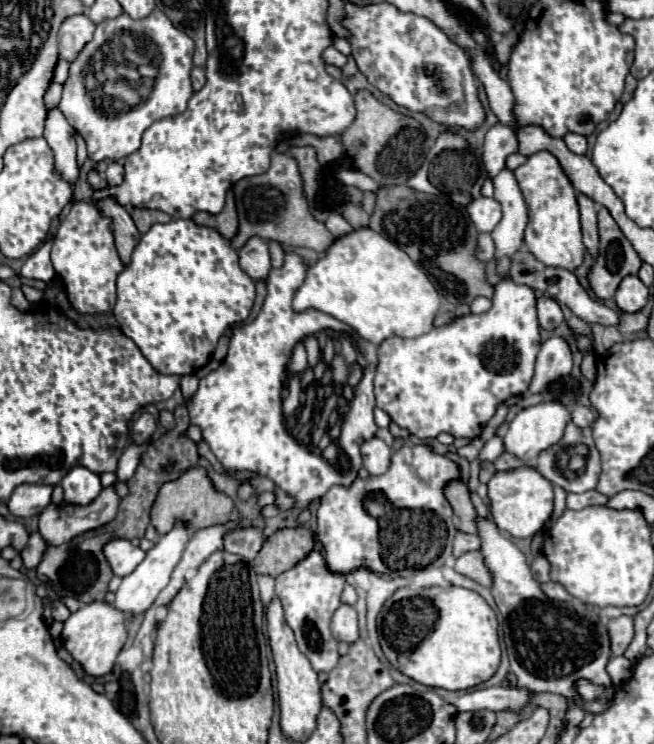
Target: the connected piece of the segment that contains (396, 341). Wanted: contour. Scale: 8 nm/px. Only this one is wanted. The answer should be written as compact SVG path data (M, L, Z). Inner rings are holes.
M502 279L492 297L492 309L480 315L468 313L448 325L434 327L430 333L404 339L388 337L378 345L378 369L374 377L376 407L384 409L394 423L420 439L436 437L446 431L452 437L474 439L482 433L496 409L514 395L528 391L538 355L540 335L536 317L536 295L530 287Z

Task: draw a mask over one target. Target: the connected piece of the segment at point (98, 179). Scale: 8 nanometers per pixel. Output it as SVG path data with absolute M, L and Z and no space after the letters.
M96 169L88 171L88 183L90 183L92 191L100 191L100 189L106 189L108 187L108 181Z

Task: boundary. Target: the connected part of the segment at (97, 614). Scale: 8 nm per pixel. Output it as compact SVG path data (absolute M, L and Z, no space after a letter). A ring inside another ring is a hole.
M94 601L80 607L64 621L62 641L66 651L82 665L82 669L92 677L102 677L112 671L116 655L120 653L126 641L126 615L104 601Z

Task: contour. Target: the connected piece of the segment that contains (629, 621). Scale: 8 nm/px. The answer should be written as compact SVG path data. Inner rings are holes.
M620 615L616 619L610 619L608 633L612 639L612 657L624 655L628 649L632 637L634 637L634 619L628 615Z

